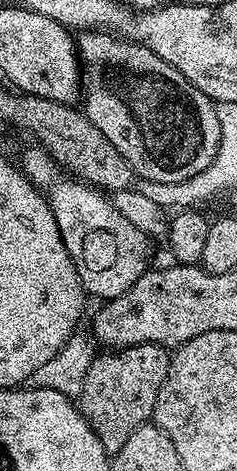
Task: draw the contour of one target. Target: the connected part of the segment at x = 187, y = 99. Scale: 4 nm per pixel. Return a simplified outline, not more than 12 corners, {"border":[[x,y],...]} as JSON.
{"border":[[87,30],[84,113],[137,177],[184,181],[217,105],[139,42]]}

